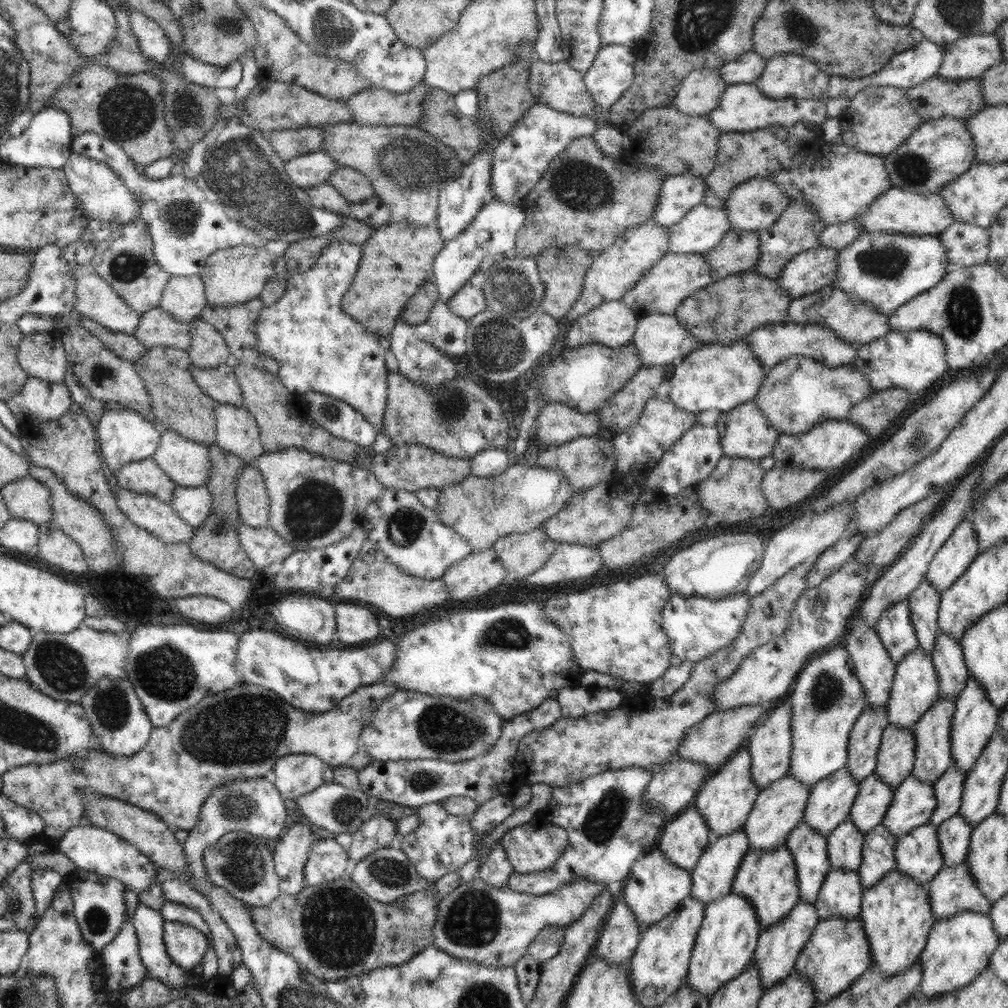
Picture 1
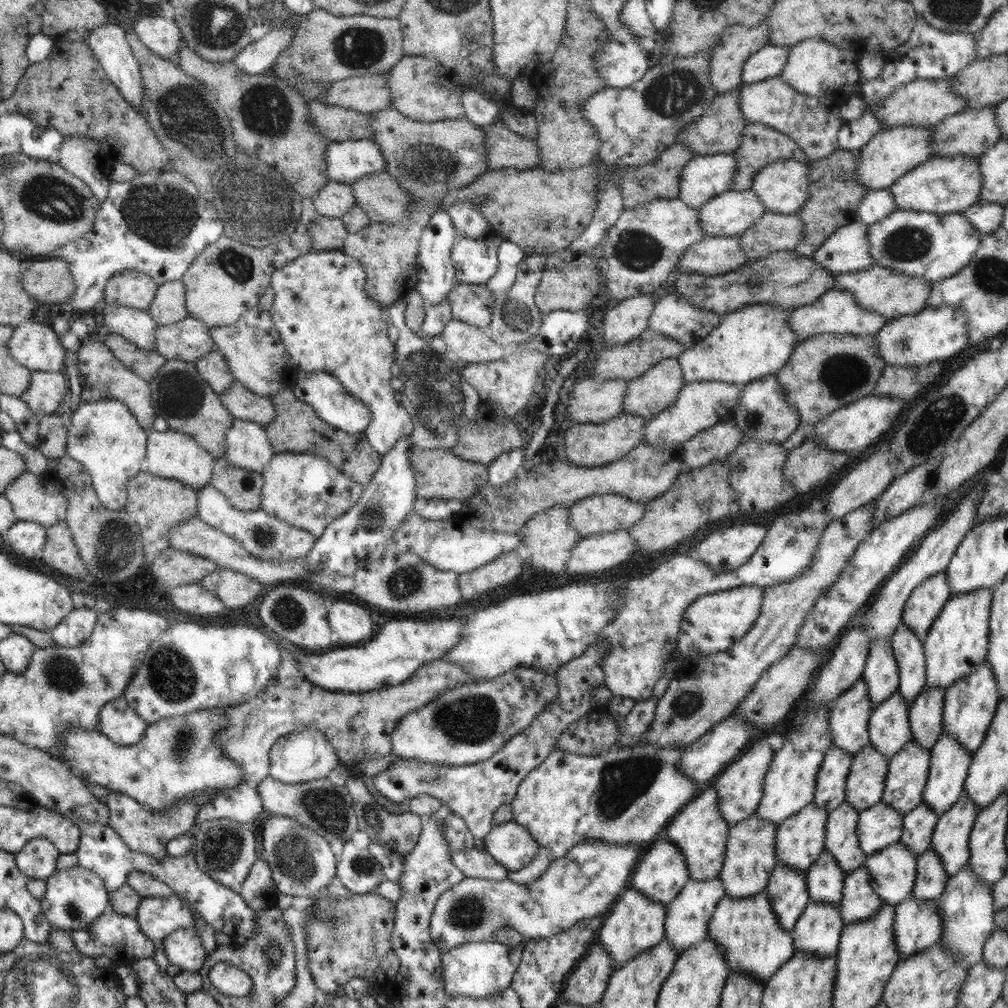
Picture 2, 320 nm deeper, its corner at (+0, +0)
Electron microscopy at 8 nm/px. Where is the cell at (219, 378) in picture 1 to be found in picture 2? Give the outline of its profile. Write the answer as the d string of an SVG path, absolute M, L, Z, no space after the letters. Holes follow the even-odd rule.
M234 380L232 386L219 395L219 399L234 419L252 421L265 427L276 416L269 397L254 394L238 380Z

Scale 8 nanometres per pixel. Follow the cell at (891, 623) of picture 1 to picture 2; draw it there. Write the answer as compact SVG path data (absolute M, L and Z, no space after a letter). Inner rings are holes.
M879 638L871 644L869 656L861 678L866 681L872 707L884 703L900 684L900 669L894 659L890 638Z

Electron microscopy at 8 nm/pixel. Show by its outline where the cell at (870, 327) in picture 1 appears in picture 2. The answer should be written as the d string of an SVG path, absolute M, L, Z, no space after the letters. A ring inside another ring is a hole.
M870 265L863 271L842 273L835 276L835 286L832 289L842 289L851 292L855 301L868 312L876 312L887 321L920 312L927 306L927 300L932 285L922 279L908 276L891 268Z

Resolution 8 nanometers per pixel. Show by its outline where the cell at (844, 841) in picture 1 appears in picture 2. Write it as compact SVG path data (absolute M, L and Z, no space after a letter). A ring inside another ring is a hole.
M827 850L822 851L805 874L812 902L839 904L847 874L836 864L836 859Z

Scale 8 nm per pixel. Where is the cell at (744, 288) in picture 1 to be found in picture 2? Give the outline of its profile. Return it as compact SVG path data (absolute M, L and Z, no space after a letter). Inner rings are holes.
M794 251L772 252L758 260L748 259L740 268L723 275L706 276L696 273L680 273L675 288L692 304L704 312L714 312L723 317L742 305L769 304L776 308L793 311L812 304L826 291L835 286L835 276L813 258L798 256Z

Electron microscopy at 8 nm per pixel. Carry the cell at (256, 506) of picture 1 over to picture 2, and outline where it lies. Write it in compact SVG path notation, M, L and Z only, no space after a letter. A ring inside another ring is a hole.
M217 458L209 482L220 491L229 503L241 511L260 509L263 476L228 464L227 460Z

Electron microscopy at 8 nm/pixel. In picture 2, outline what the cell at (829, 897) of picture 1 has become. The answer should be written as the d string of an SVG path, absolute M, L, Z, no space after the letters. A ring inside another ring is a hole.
M810 901L791 932L795 952L835 956L844 927L839 904Z

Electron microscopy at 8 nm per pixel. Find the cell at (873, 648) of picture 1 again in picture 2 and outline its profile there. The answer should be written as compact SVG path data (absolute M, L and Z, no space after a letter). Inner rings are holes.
M860 678L835 699L830 714L832 741L838 748L856 754L869 741L868 722L873 711L866 681Z

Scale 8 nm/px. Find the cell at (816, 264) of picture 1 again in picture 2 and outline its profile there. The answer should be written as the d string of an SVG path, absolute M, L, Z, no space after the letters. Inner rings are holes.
M853 220L837 228L812 257L834 276L863 271L873 264L866 240L868 227Z

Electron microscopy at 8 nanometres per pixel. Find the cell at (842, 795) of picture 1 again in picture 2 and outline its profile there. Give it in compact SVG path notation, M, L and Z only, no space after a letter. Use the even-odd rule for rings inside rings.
M812 802L777 825L777 862L806 872L825 850L828 813Z

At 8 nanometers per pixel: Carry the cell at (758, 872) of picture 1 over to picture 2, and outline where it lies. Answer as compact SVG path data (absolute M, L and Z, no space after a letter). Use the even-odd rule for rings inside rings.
M765 890L747 898L721 898L708 923L707 936L723 948L730 973L743 972L764 984L795 953L791 933L779 924Z

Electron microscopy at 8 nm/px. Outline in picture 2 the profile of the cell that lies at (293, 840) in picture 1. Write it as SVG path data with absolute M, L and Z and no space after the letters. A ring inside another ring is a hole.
M256 859L241 884L239 893L254 910L268 909L274 905L278 892L272 880L272 869L265 860Z

